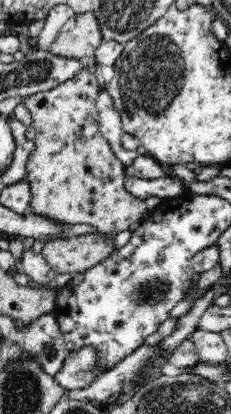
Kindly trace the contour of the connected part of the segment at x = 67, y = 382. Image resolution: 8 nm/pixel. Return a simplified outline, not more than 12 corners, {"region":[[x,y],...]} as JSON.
{"region":[[93,345],[68,350],[52,375],[62,388],[84,388],[103,370]]}

